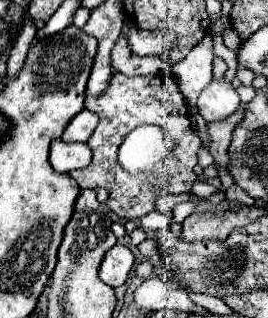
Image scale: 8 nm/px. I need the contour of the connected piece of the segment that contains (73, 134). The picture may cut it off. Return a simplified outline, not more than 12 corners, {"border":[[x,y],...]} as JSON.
{"border":[[82,109],[66,125],[66,143],[88,141],[98,125],[94,111]]}

